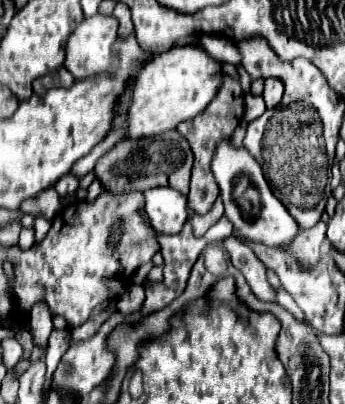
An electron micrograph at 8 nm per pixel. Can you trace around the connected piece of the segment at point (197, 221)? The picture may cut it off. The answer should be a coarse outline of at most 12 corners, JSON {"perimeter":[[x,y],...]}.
{"perimeter":[[222,200],[214,202],[204,216],[192,216],[194,236],[202,236],[222,214]]}

